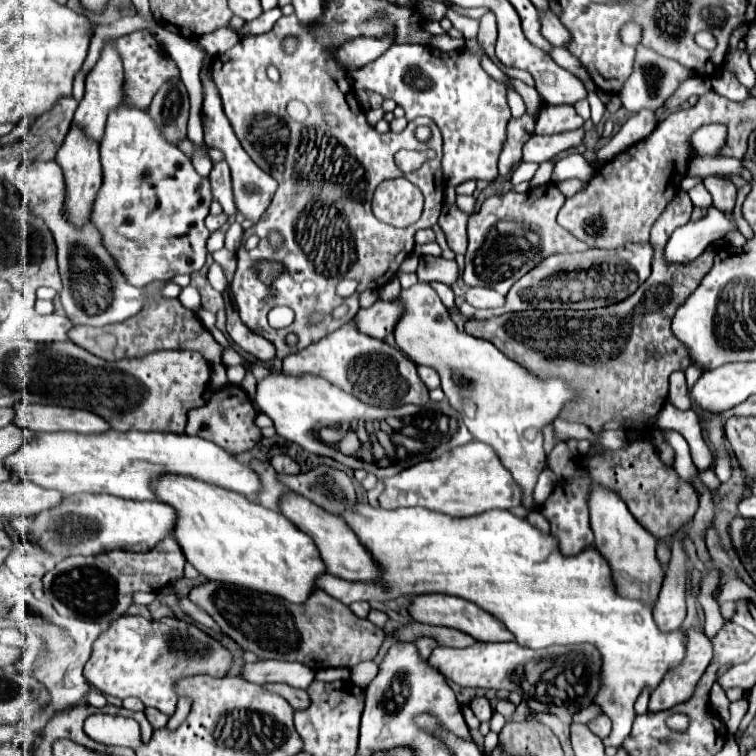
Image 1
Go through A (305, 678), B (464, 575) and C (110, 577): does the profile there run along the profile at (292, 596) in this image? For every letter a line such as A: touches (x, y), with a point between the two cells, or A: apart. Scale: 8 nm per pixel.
A: apart
B: touches (319, 579)
C: touches (180, 547)

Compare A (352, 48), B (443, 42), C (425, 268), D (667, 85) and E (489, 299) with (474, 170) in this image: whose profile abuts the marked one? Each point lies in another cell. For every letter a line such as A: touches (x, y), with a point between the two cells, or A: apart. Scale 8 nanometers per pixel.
A: touches (372, 60)
B: touches (445, 50)
C: apart
D: apart
E: apart

